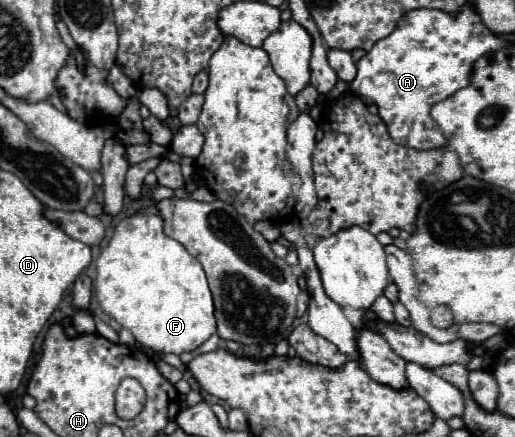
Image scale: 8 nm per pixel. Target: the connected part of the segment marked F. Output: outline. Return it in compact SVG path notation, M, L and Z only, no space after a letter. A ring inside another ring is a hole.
M134 214L121 220L115 236L99 254L95 268L97 278L92 284L91 311L98 317L100 311L103 311L109 316L109 323L117 332L121 326L127 328L141 346L173 354L193 352L217 332L213 296L203 266L177 240L169 238L163 232L163 218L159 214Z

